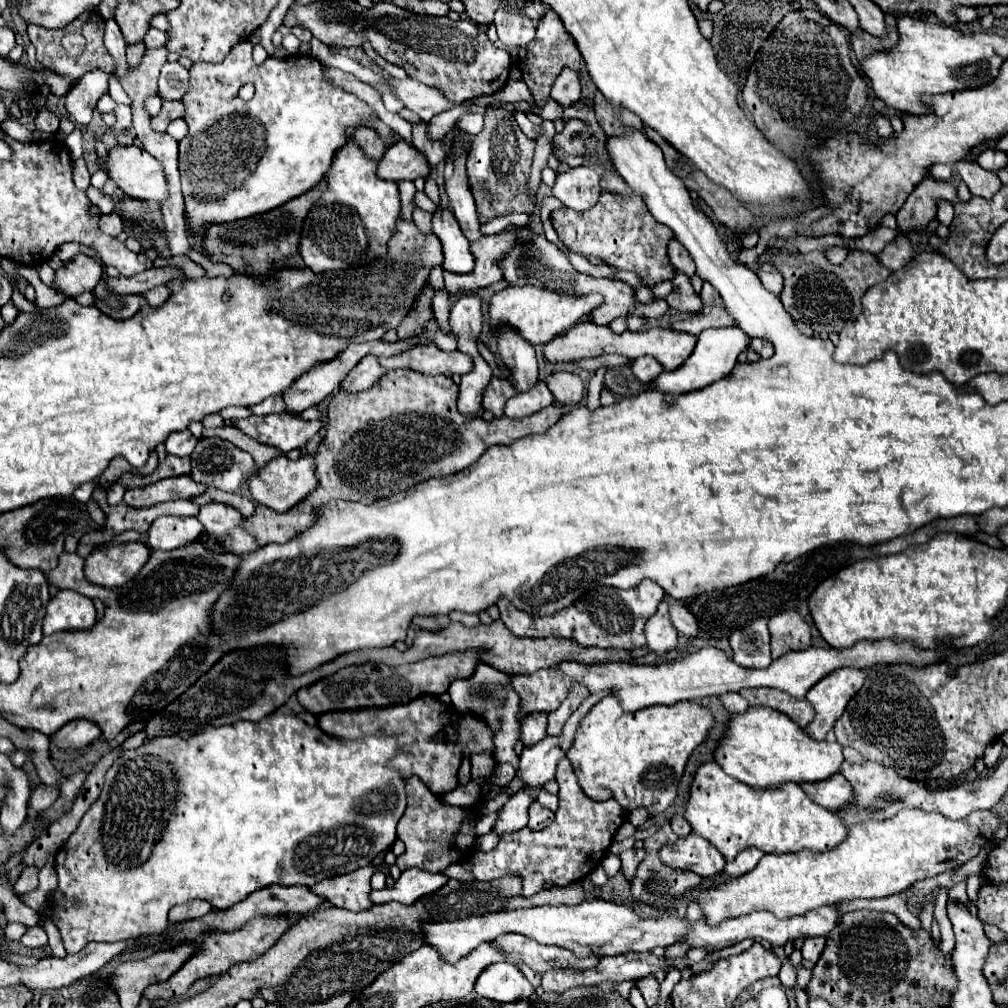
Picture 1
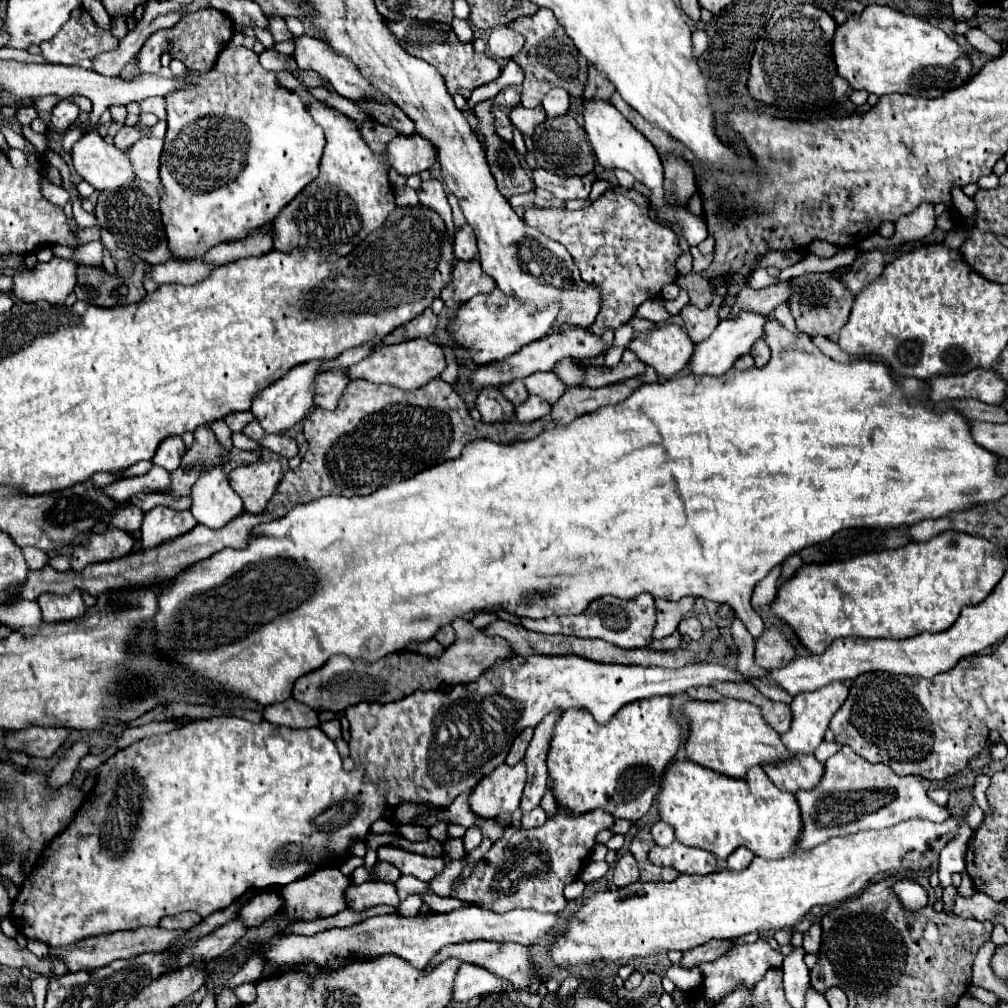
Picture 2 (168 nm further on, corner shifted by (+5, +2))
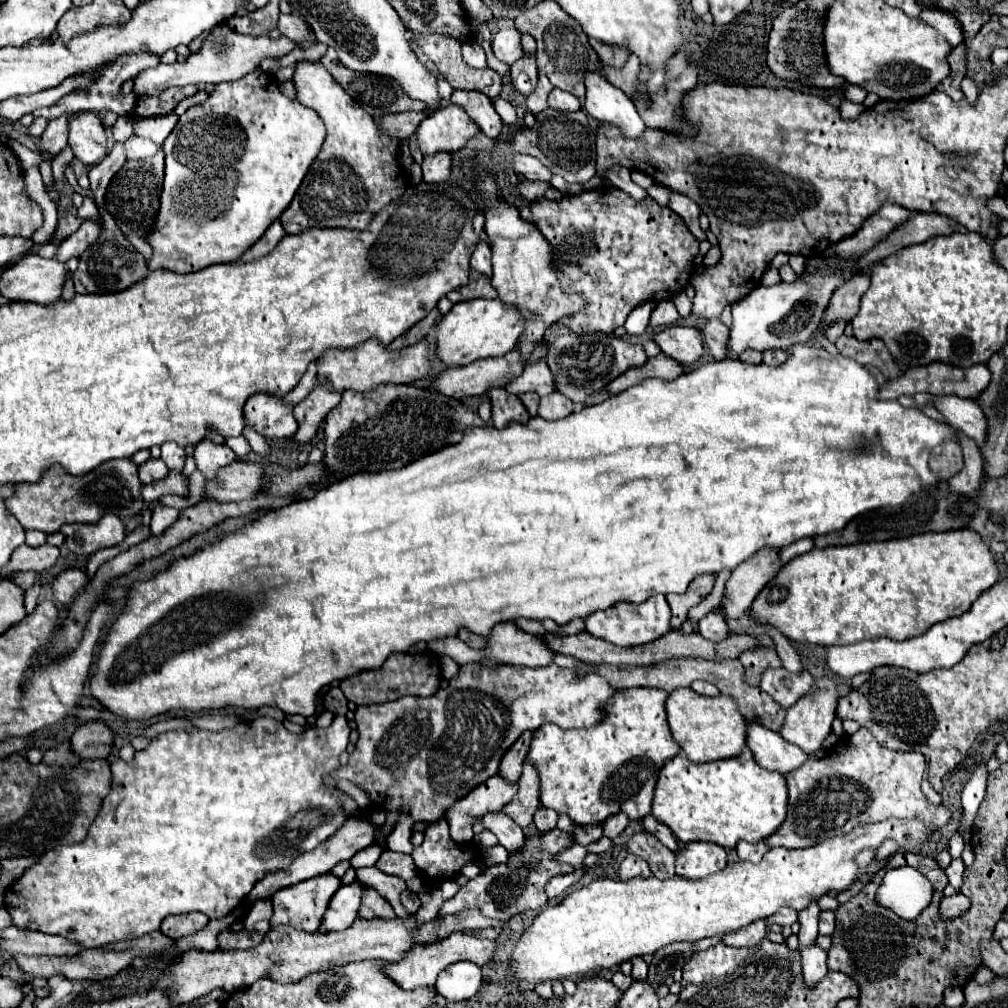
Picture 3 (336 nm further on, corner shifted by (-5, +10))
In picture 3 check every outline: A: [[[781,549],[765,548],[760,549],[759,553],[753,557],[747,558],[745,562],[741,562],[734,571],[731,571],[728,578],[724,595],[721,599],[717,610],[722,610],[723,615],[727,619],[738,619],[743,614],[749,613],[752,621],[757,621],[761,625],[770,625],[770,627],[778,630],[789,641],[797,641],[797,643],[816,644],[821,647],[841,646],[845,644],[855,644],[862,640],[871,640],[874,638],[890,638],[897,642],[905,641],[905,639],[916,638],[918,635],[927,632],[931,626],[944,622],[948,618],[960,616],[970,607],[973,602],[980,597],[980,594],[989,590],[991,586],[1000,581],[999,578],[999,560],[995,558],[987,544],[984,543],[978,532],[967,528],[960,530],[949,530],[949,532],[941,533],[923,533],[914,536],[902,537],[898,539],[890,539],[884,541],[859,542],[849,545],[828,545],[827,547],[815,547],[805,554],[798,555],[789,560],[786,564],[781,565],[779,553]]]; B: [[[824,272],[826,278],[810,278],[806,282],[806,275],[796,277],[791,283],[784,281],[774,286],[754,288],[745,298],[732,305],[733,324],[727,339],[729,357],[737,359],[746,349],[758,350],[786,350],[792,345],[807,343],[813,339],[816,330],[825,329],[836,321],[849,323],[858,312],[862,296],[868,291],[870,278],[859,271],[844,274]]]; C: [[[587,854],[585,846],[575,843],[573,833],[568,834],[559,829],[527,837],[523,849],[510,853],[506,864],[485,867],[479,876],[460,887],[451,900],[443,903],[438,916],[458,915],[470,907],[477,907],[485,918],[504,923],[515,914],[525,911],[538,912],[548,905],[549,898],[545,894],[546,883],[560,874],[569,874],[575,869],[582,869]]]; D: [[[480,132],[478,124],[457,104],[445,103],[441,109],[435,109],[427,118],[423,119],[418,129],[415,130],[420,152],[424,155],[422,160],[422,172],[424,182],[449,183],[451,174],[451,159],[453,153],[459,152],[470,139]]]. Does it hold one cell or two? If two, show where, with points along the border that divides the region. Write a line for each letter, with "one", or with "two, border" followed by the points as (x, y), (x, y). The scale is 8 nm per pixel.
A: two, border (781, 565), (777, 572), (757, 593), (748, 611)
B: two, border (854, 272), (850, 279), (845, 281), (831, 294), (819, 329)
C: two, border (575, 843), (552, 857), (560, 863), (569, 863), (575, 868)
D: two, border (424, 155), (437, 152), (449, 152), (452, 155)

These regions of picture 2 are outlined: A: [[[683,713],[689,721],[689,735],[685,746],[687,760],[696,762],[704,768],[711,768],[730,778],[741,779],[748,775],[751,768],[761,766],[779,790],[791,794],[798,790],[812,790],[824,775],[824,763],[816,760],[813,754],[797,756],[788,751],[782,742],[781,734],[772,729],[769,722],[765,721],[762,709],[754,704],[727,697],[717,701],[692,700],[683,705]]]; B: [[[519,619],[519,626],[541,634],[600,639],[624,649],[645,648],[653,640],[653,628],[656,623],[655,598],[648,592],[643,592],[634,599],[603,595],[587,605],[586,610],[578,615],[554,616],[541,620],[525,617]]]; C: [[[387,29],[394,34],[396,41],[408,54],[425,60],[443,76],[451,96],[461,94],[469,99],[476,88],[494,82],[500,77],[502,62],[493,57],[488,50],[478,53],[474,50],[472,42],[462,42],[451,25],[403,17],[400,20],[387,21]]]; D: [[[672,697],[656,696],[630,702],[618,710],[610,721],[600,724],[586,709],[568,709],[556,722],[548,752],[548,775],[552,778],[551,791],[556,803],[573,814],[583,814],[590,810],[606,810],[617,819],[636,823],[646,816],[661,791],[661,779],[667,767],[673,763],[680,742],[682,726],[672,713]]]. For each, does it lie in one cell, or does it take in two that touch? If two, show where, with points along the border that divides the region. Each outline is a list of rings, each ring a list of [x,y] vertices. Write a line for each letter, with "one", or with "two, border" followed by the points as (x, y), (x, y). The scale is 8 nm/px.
A: two, border (797, 756), (787, 761), (764, 764), (762, 766)
B: one
C: one
D: one

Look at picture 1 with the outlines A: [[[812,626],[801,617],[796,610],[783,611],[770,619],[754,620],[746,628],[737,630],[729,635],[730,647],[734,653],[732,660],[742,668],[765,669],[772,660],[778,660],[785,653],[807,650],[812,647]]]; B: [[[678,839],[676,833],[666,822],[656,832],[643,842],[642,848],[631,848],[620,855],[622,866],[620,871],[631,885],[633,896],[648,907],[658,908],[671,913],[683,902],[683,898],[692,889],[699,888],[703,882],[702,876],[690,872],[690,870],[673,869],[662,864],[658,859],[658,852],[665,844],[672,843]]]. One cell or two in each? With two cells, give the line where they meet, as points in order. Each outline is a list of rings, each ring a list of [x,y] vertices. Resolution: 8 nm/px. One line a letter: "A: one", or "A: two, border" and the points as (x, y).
A: two, border (768, 619), (769, 650), (772, 659)
B: two, border (642, 847), (644, 856), (638, 864), (630, 883)

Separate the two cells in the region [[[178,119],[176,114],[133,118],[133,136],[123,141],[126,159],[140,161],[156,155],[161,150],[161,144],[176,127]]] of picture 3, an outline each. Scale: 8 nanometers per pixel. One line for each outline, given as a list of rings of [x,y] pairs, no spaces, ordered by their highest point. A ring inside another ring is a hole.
[[[178,115],[154,116],[154,118],[133,118],[133,135],[148,137],[161,146],[178,122]]]
[[[137,135],[130,136],[128,140],[123,141],[124,155],[128,160],[146,160],[146,158],[156,155],[161,146],[157,146],[148,137],[143,138]]]

